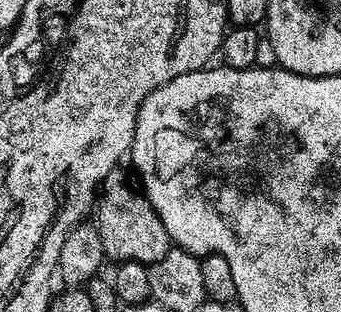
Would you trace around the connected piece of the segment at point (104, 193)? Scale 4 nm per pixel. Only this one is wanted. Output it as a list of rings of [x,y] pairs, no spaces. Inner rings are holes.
[[[117,167],[110,171],[110,175],[106,175],[103,185],[98,190],[94,224],[102,239],[105,258],[109,262],[137,261],[144,266],[149,266],[168,253],[170,248],[168,232],[166,227],[162,227],[162,219],[158,219],[147,197],[134,184],[129,170],[125,169]]]

